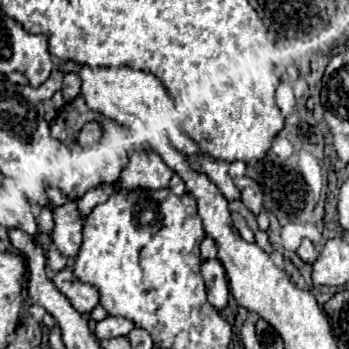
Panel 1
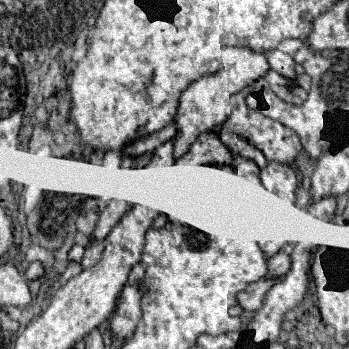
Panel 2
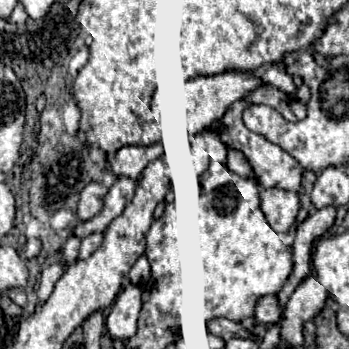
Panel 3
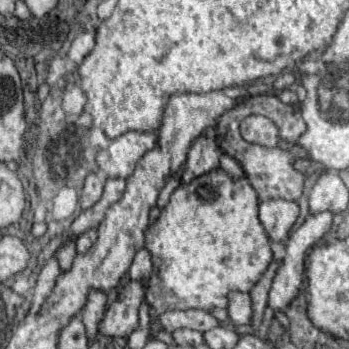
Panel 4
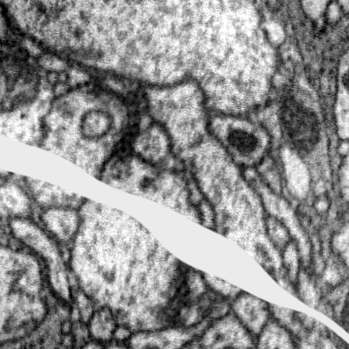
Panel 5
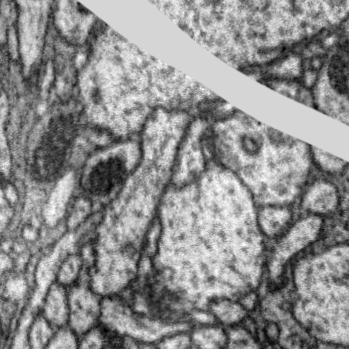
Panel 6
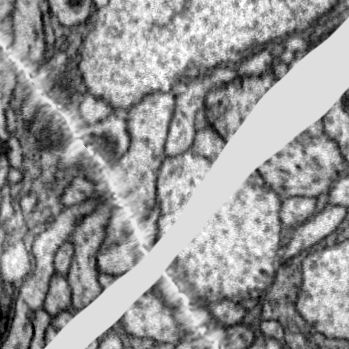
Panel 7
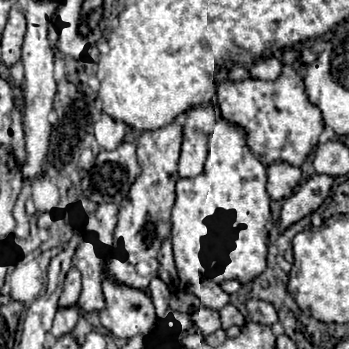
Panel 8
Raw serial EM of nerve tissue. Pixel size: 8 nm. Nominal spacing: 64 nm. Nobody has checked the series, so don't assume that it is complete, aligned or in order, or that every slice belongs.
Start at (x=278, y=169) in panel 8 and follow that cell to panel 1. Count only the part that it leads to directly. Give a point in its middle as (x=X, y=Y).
(x=67, y=224)

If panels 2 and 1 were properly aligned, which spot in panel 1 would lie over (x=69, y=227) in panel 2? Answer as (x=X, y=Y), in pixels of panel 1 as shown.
(x=272, y=201)

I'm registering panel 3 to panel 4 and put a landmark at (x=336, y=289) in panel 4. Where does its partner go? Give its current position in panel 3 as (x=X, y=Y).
(x=340, y=278)

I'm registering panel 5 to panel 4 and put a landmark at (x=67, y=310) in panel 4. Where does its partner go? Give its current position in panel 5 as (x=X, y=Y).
(x=278, y=315)

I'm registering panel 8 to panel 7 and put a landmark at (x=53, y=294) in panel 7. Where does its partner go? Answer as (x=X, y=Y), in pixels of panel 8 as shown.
(x=61, y=313)

